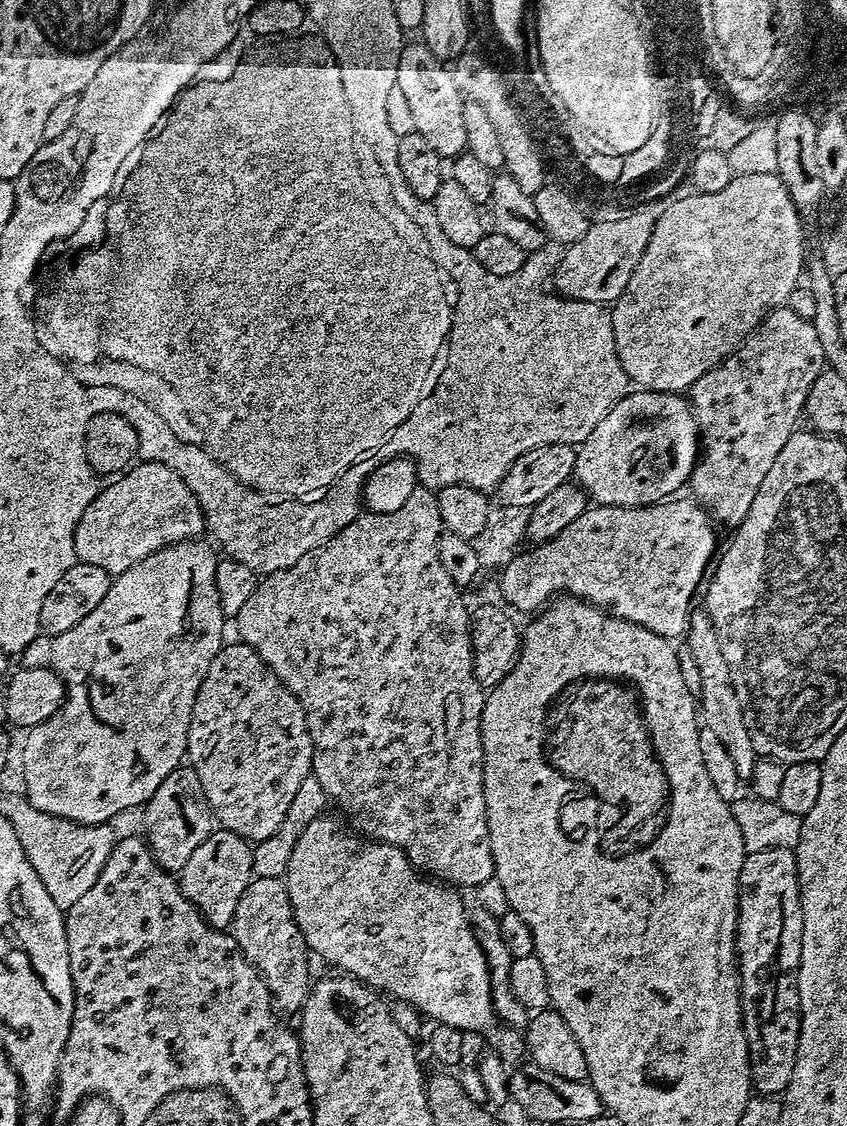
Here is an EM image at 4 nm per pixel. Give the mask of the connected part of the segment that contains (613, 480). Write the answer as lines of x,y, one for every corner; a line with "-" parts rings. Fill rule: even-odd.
632,390
624,395
614,407
590,430
590,438
583,440
576,448
576,471
574,473
575,483
581,484
584,491
597,505
605,508
646,508
649,504
658,504
669,498
675,497
680,487
687,485
692,478
692,471
702,451
700,428
696,425
696,415
692,413
691,403
678,392
645,392
643,390

